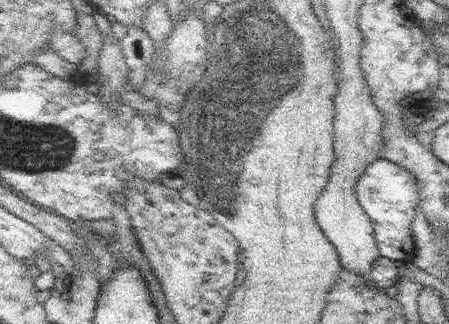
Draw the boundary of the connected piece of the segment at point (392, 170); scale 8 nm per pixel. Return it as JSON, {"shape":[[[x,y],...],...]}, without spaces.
{"shape":[[[381,158],[368,166],[361,176],[358,193],[361,204],[376,224],[375,232],[382,255],[392,261],[410,259],[414,252],[412,222],[415,221],[416,206],[419,205],[414,176],[406,168]]]}

